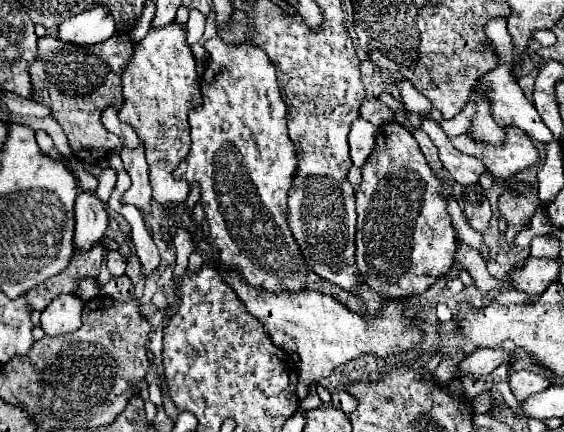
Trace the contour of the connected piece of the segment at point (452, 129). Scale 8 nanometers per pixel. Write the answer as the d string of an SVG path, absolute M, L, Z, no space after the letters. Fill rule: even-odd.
M469 99L467 105L461 109L461 113L455 115L453 119L449 119L449 121L443 121L441 127L445 129L445 133L449 137L457 137L457 135L465 133L471 127L471 121L475 117L475 111L477 111L477 103L473 103L473 99Z

